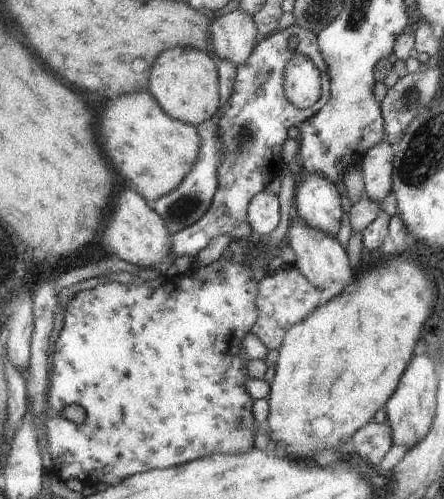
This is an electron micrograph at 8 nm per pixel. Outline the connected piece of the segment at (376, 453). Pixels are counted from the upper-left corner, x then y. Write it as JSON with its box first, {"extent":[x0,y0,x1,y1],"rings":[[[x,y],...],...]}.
{"extent":[352,421,394,472],"rings":[[[371,421],[360,428],[352,437],[355,451],[361,458],[367,460],[367,464],[374,469],[384,472],[381,461],[385,454],[394,445],[392,443],[392,430],[387,421],[375,423]]]}

